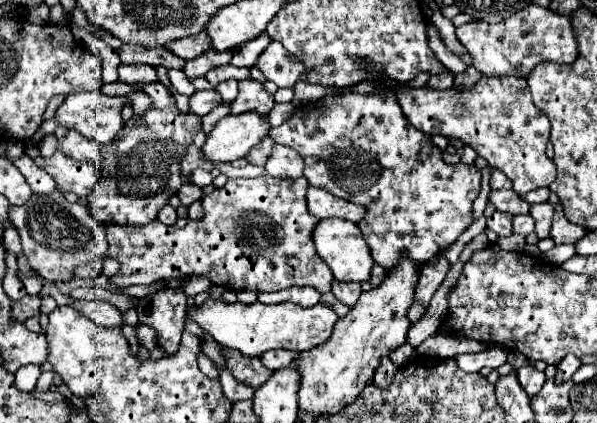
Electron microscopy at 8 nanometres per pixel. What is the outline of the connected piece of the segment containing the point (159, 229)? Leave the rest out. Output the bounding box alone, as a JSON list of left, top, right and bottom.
[77,175,333,293]

